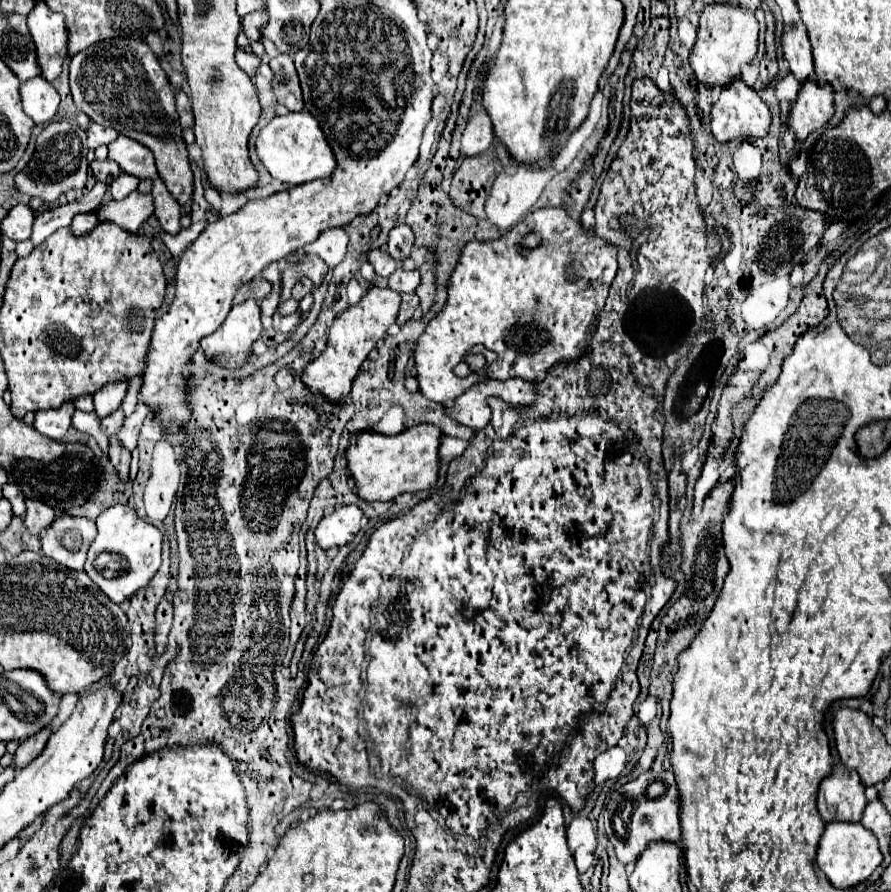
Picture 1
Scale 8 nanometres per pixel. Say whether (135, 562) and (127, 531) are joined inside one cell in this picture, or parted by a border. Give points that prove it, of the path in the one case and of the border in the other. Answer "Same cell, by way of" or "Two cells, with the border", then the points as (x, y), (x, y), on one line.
Same cell, by way of (132, 546)

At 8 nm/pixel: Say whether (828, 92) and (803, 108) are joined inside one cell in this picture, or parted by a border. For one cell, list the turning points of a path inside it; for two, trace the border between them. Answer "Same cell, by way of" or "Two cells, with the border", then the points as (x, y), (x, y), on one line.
Same cell, by way of (805, 112)

